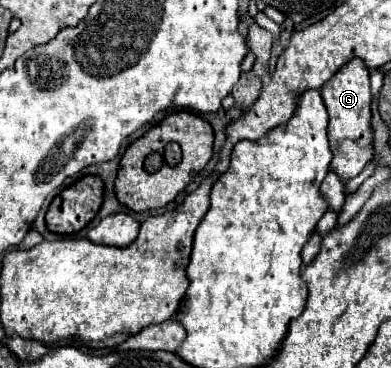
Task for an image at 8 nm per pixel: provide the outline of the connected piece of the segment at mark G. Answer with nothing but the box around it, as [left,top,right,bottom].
[323,58,373,180]

